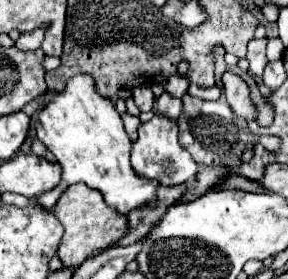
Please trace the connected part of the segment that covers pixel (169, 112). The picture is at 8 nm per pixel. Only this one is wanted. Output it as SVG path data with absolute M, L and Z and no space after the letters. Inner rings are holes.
M163 93L159 99L157 99L157 111L163 113L165 117L177 121L177 117L181 115L181 99L169 95L169 93Z

